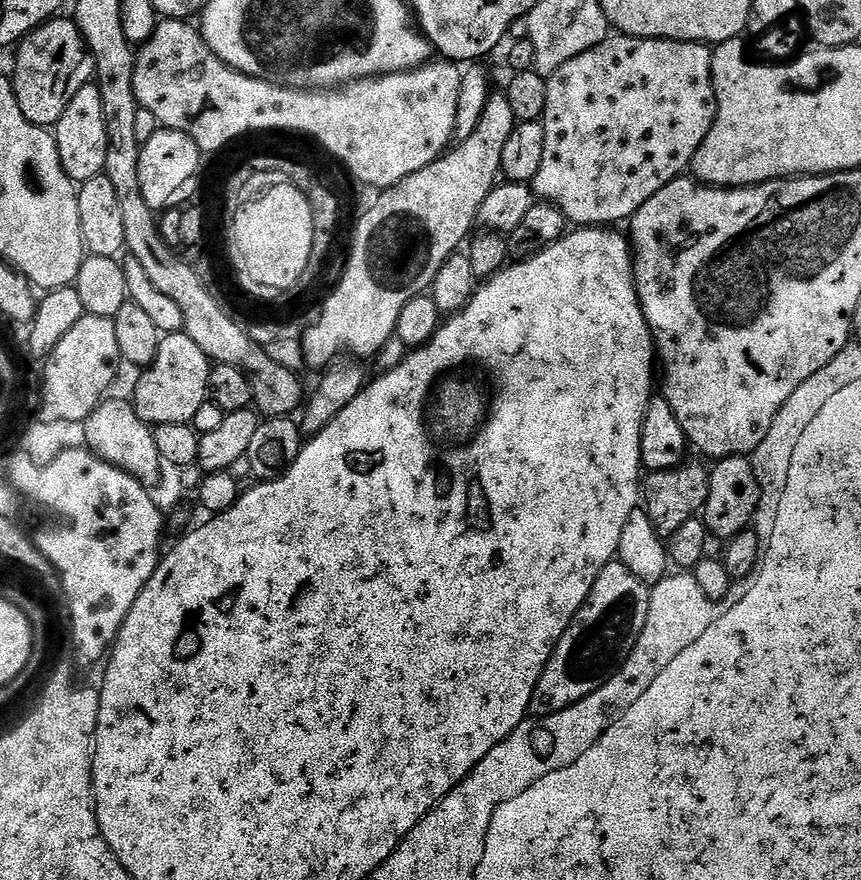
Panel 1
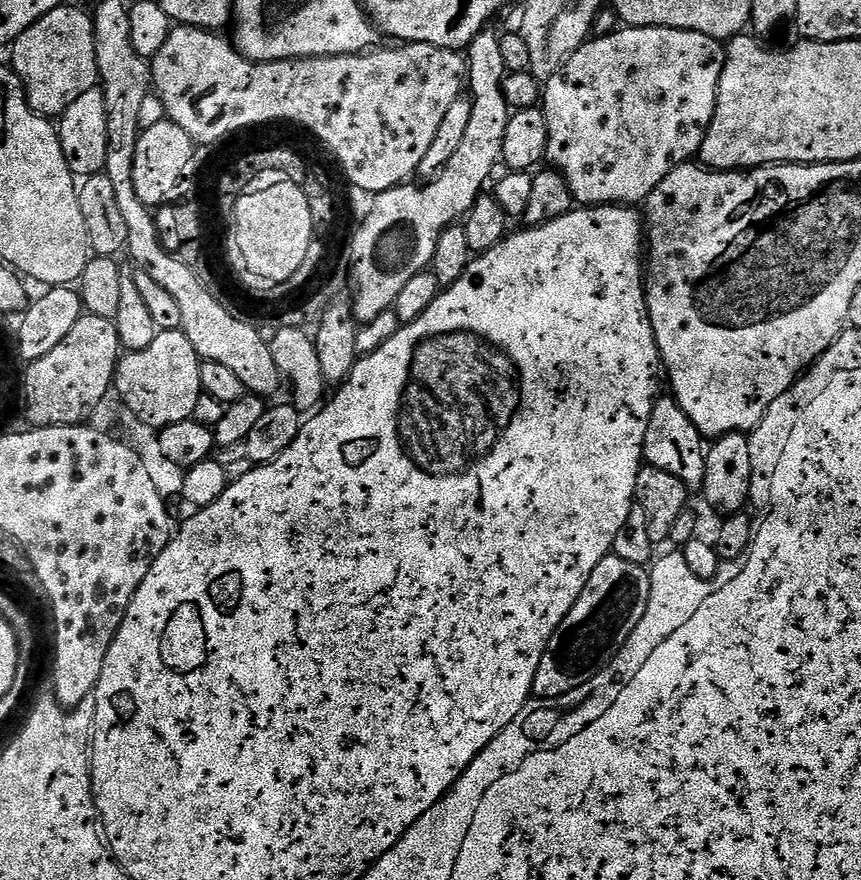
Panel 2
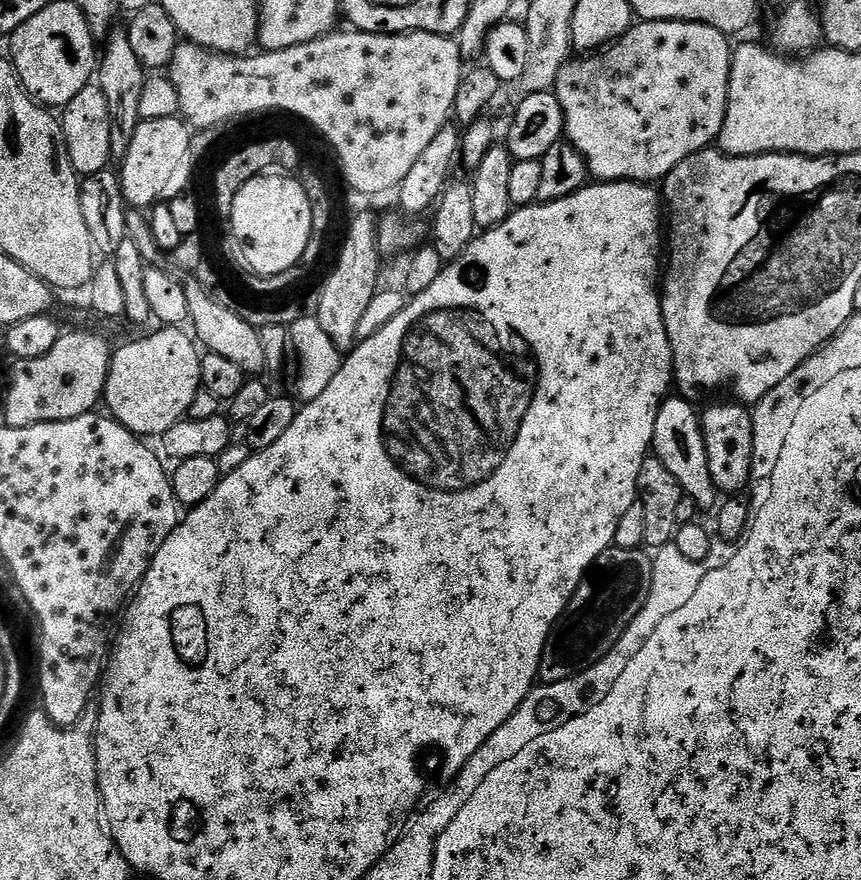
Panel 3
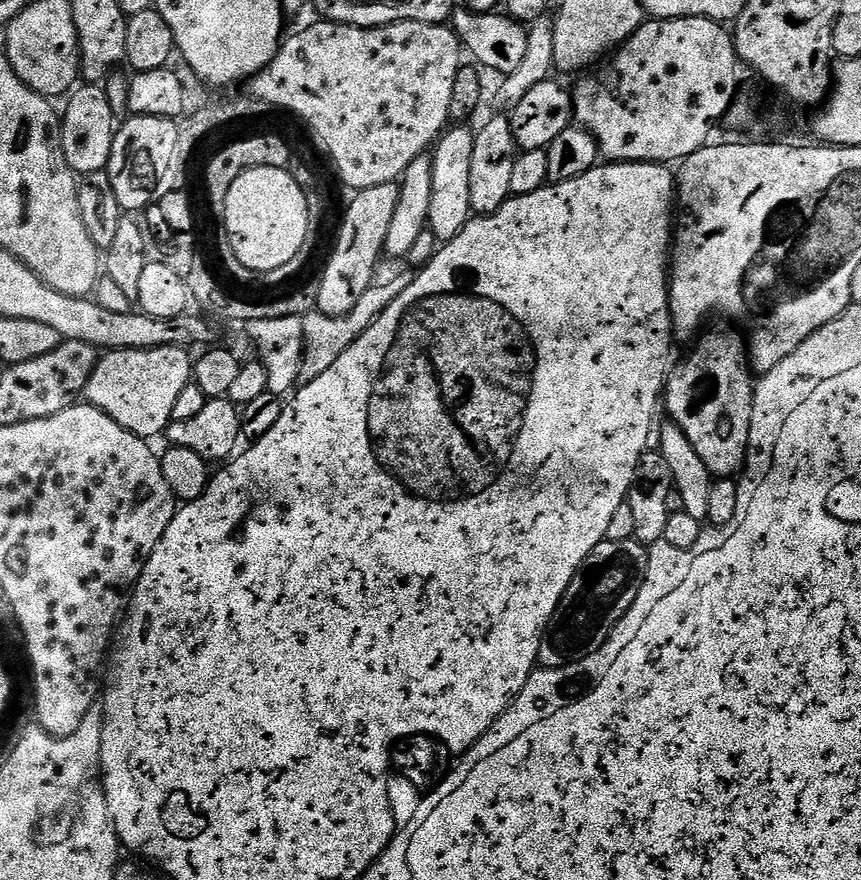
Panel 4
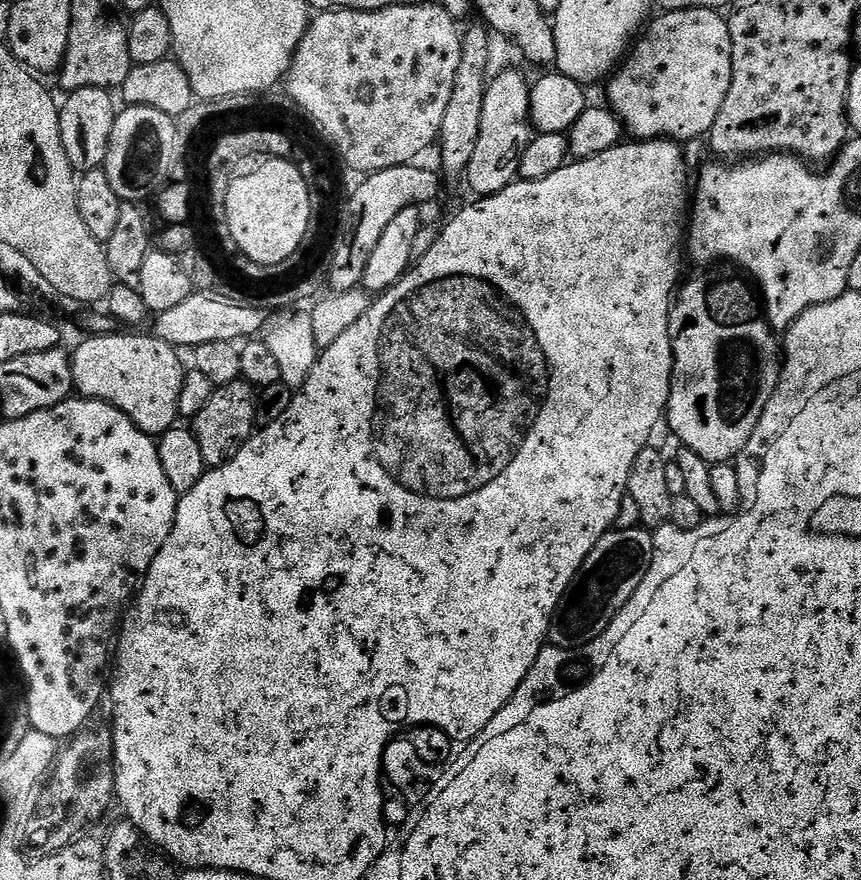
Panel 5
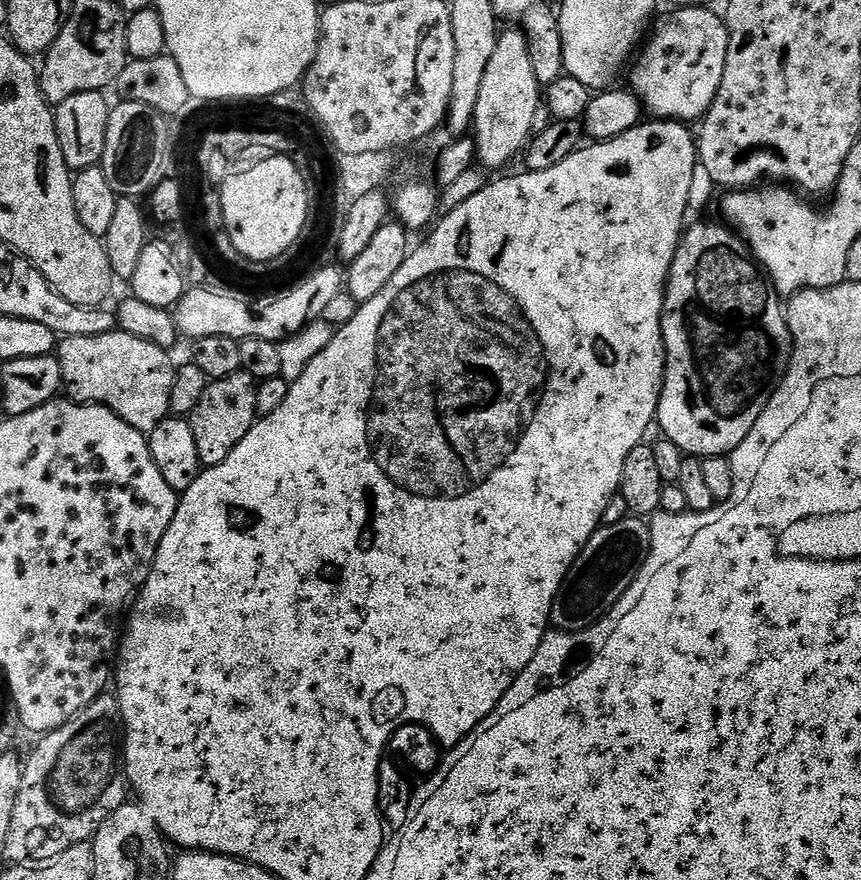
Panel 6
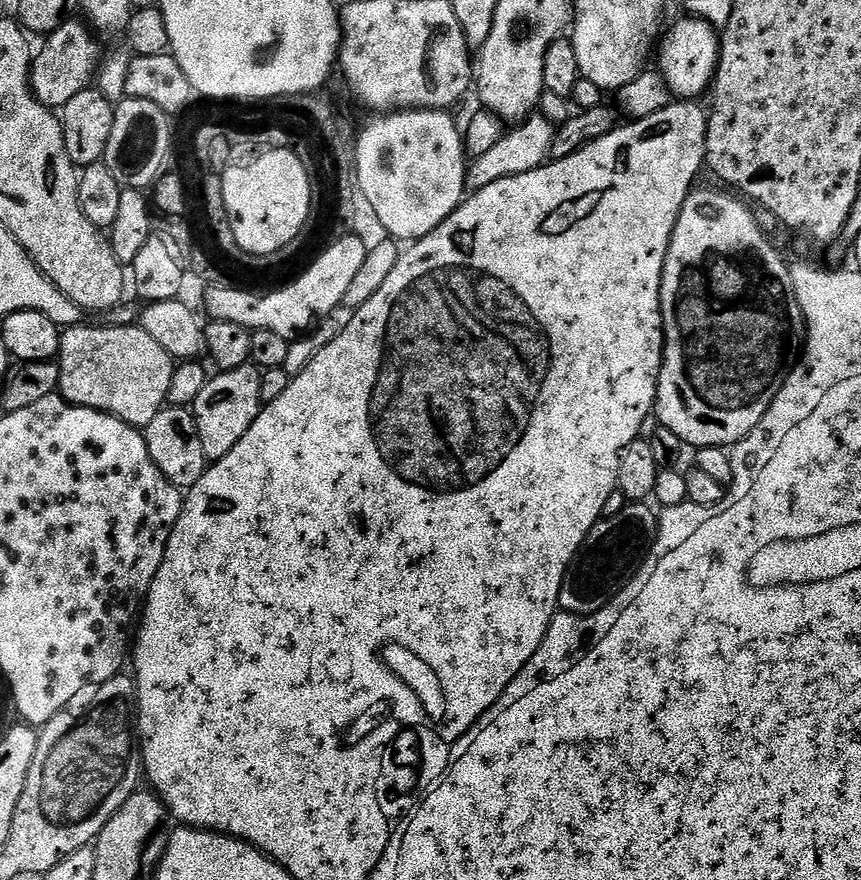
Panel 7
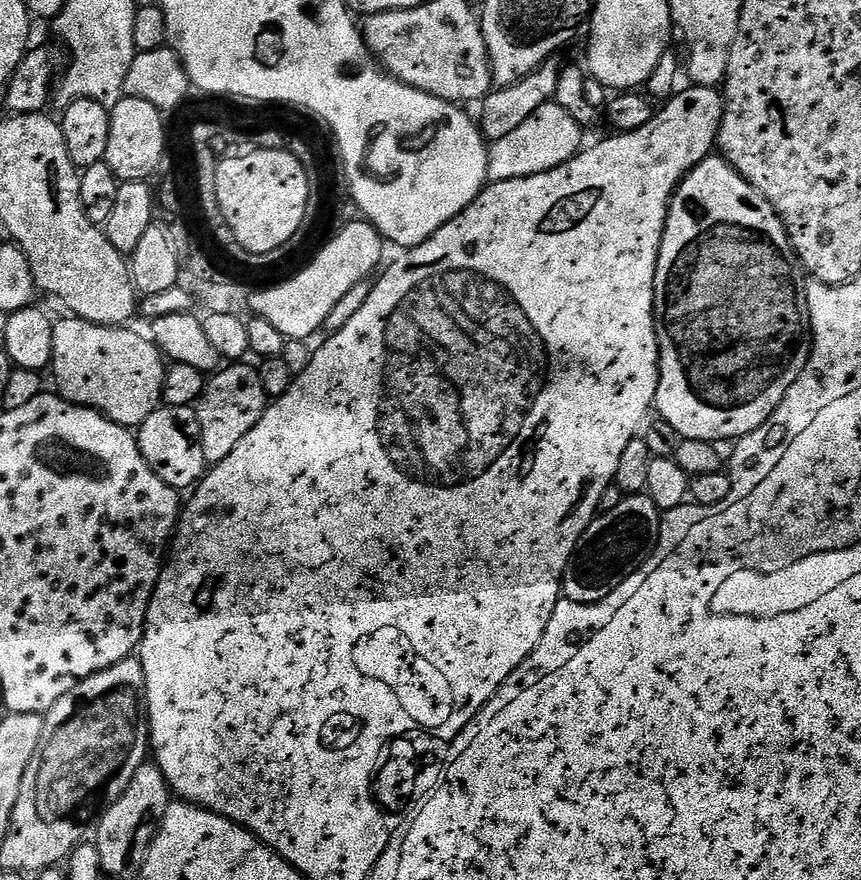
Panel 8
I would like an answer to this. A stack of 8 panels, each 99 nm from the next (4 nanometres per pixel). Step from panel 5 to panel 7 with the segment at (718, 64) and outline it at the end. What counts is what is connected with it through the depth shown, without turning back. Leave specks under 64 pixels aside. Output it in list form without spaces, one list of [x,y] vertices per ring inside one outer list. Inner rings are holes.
[[[683,18],[672,29],[663,33],[658,44],[660,65],[658,71],[664,77],[669,93],[684,102],[692,102],[711,89],[716,79],[716,66],[720,63],[720,42],[711,24],[695,18]]]

